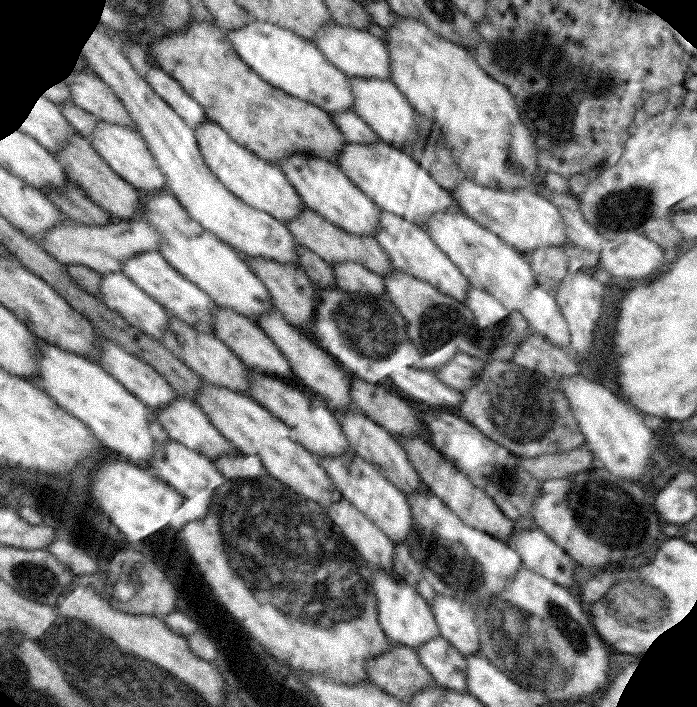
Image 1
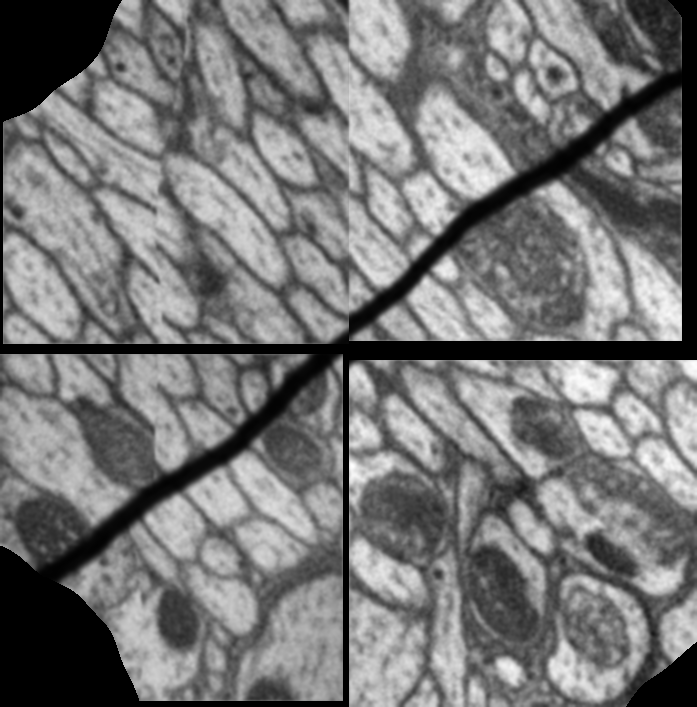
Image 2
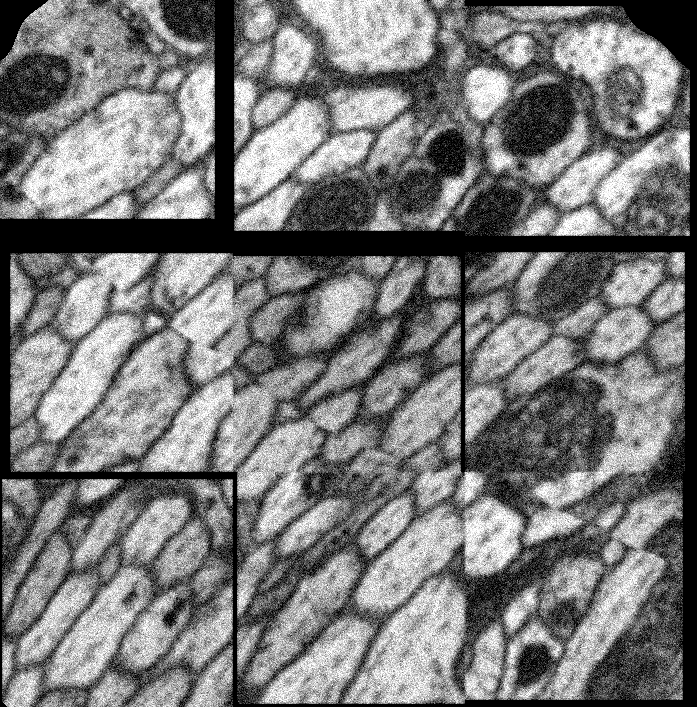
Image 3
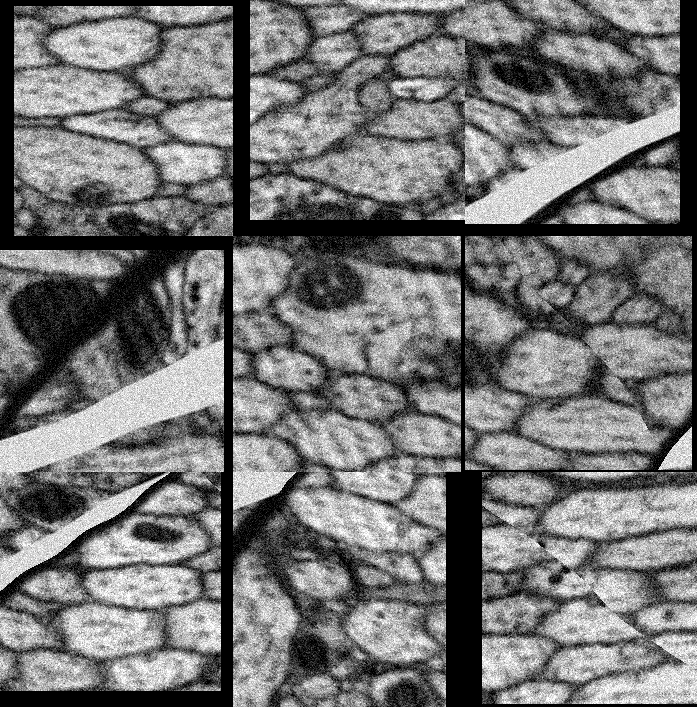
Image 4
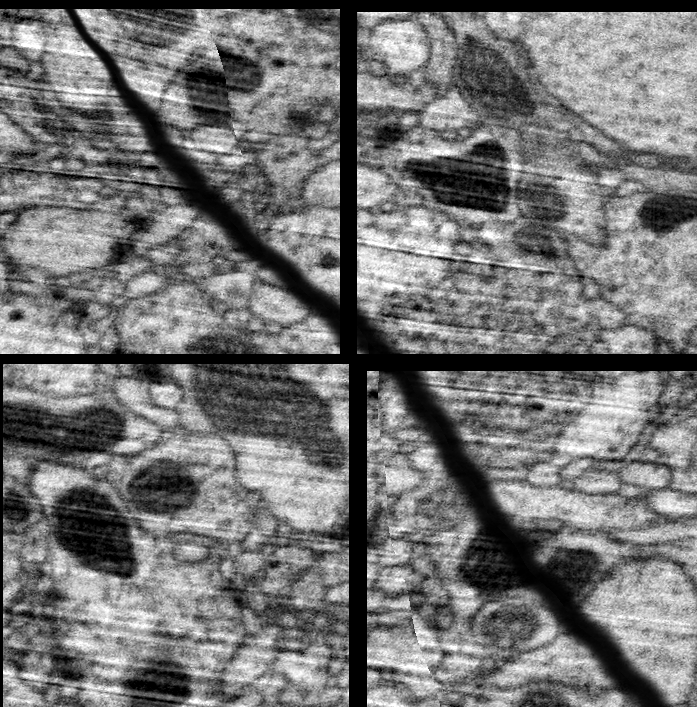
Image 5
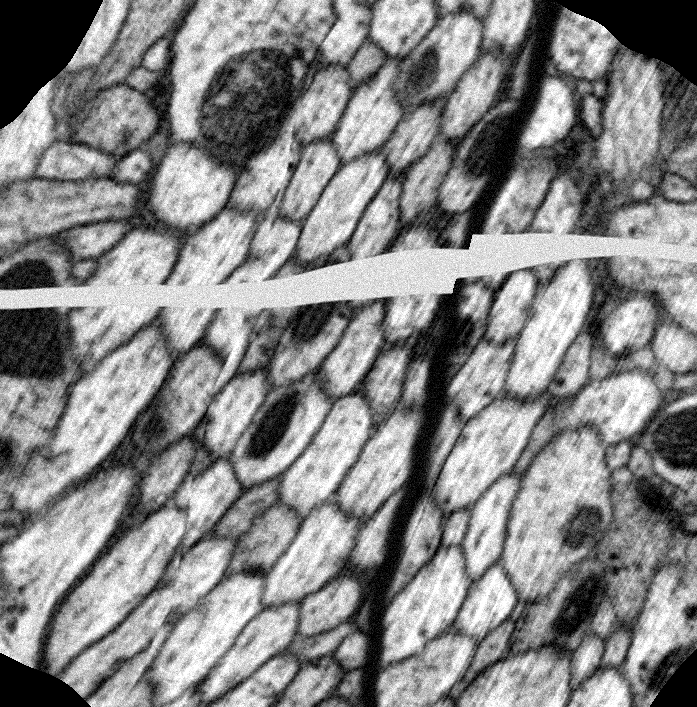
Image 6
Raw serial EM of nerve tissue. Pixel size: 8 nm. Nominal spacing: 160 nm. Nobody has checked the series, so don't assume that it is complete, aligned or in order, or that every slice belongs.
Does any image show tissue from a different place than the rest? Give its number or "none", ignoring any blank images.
5

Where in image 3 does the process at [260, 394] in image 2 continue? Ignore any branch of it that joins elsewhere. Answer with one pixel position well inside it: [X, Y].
[266, 326]

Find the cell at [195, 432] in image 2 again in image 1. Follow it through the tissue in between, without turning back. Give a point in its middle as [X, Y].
[410, 249]

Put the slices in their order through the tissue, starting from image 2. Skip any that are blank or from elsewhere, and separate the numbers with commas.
2, 1, 3, 6, 4

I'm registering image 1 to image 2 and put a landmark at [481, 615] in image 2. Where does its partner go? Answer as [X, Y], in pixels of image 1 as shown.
[614, 481]

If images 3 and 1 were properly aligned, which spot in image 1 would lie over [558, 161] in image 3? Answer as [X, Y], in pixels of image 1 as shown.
[577, 552]

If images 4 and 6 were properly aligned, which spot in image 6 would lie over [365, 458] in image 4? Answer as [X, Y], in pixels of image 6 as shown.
[387, 114]

